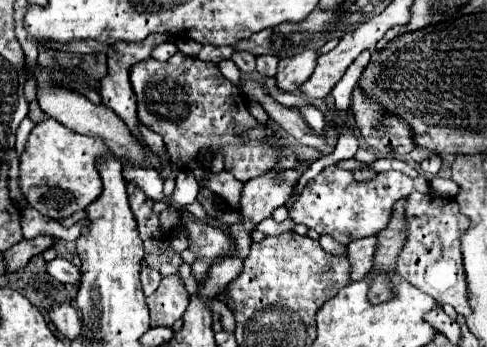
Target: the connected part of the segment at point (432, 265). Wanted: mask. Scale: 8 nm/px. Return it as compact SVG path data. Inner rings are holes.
M411 194L405 204L405 222L409 226L407 240L397 256L397 272L405 276L413 286L433 296L439 304L451 304L461 316L471 316L467 278L461 256L461 236L467 232L471 220L459 212L453 198L437 194Z

